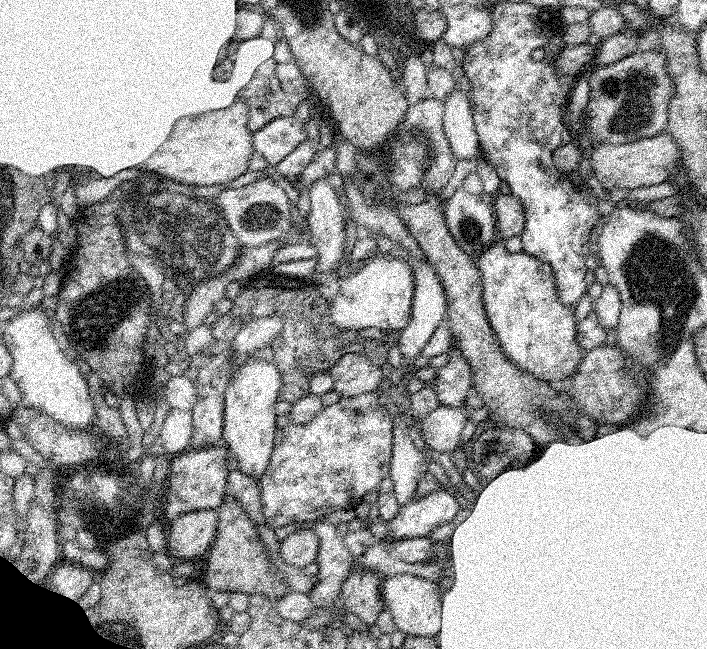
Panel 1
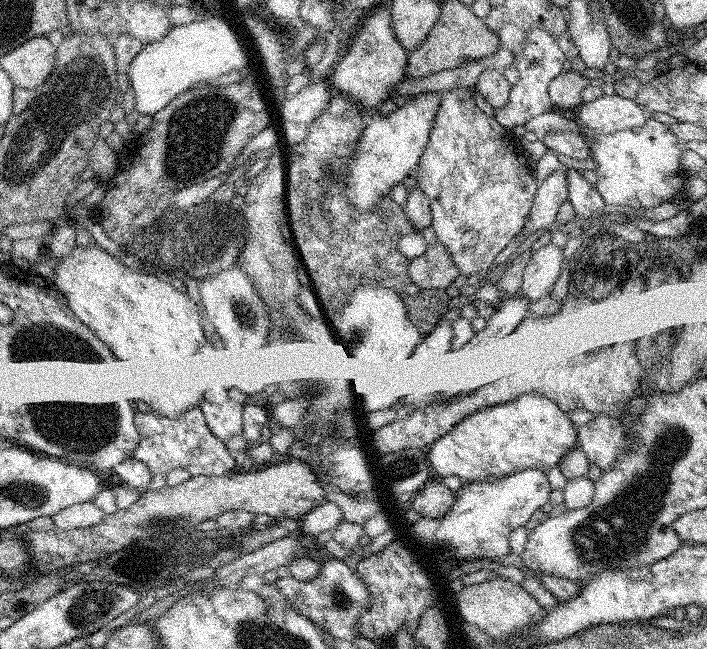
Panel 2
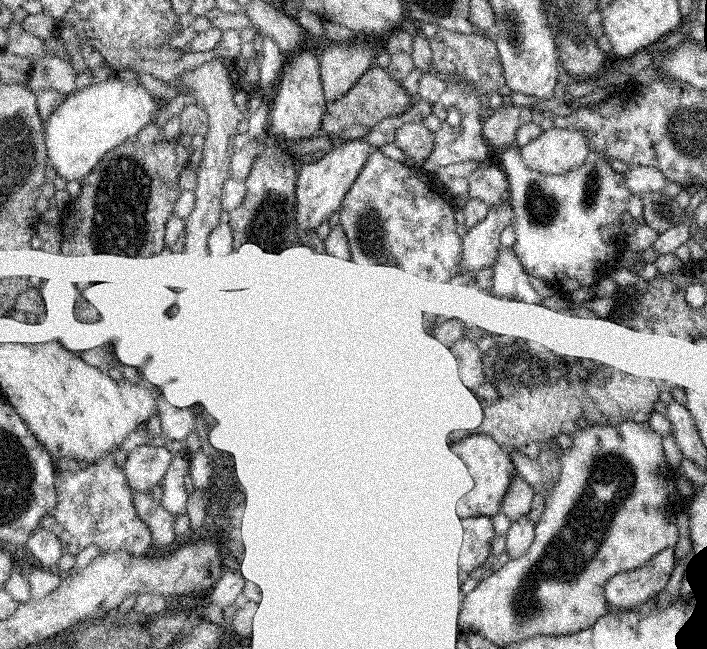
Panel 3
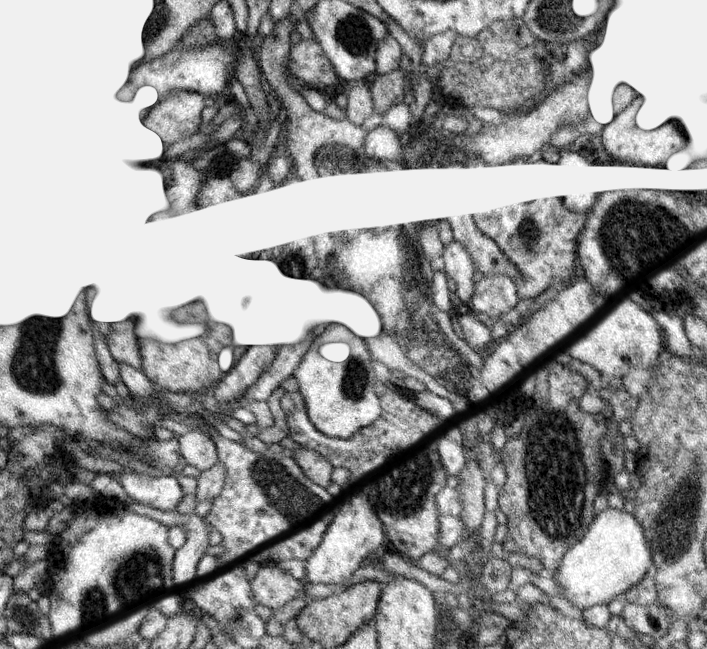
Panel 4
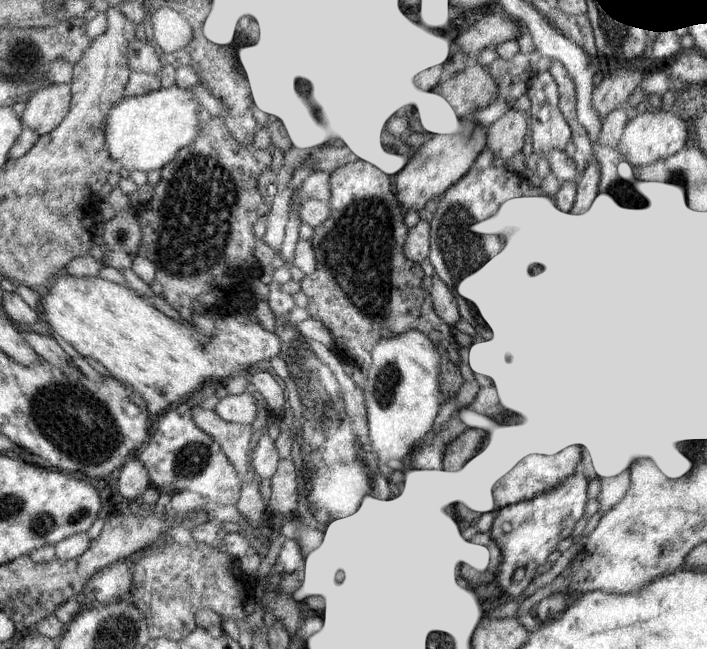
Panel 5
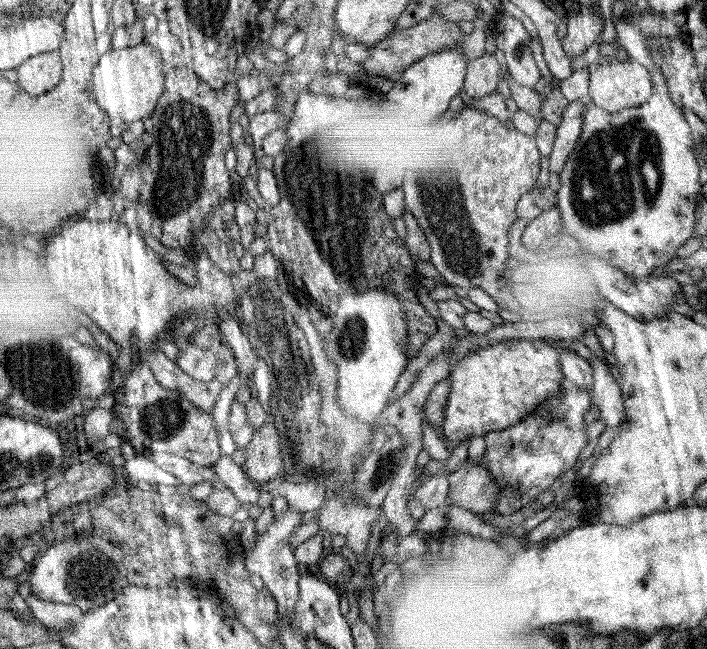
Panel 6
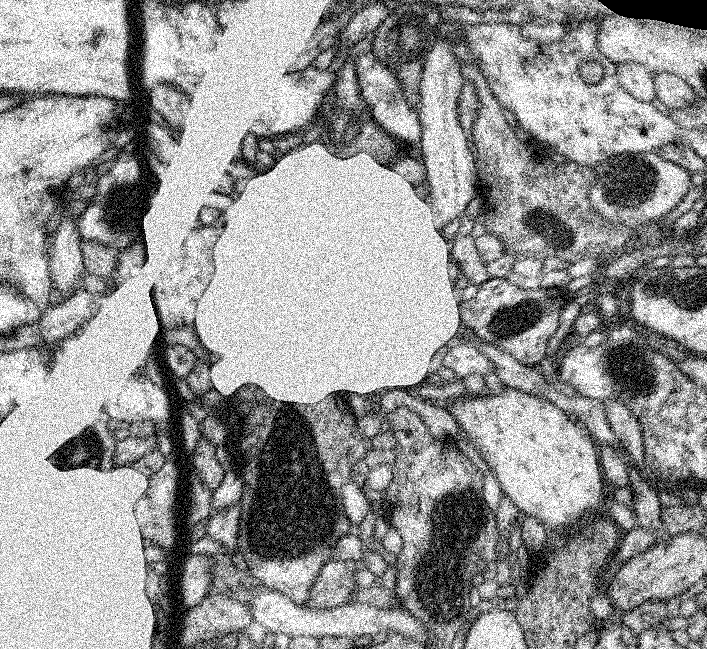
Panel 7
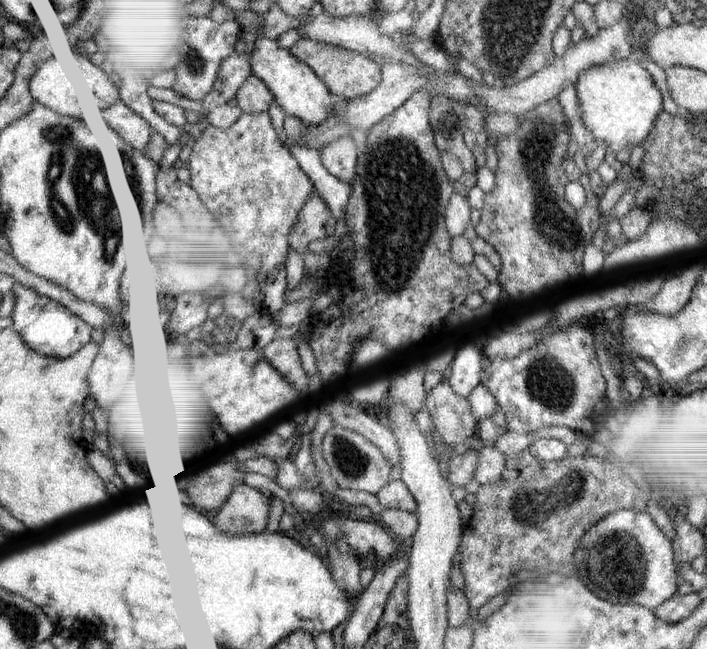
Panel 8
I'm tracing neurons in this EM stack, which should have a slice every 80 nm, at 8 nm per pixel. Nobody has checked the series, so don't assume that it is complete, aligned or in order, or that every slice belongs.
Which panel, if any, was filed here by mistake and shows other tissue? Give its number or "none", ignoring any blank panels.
none

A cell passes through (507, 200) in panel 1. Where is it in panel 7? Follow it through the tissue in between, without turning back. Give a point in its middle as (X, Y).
(169, 150)

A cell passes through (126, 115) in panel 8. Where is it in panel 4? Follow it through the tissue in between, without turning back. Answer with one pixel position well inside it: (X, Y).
(186, 560)

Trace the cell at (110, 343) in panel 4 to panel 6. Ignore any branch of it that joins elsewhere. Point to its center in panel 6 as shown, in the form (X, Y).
(574, 369)

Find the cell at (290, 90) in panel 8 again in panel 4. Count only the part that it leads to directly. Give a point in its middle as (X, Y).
(358, 530)

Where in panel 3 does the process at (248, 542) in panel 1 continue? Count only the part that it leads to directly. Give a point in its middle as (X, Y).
(376, 96)

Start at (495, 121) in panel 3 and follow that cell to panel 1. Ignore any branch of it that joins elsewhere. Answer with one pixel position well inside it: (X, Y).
(360, 591)

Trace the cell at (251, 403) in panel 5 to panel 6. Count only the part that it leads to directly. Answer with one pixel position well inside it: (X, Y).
(201, 366)

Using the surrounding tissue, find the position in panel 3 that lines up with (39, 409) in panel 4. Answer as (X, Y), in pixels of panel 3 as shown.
(615, 435)

